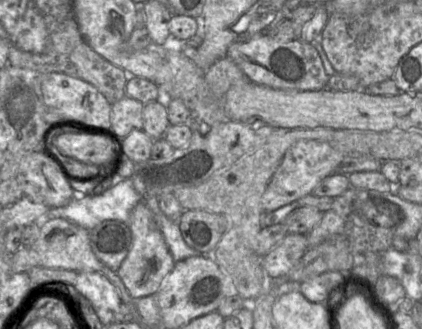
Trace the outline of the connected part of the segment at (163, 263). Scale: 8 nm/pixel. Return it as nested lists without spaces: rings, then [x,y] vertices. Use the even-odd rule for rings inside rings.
[[[144,201],[139,202],[131,211],[128,227],[131,231],[131,246],[116,272],[132,298],[155,295],[173,269],[175,261],[155,223],[151,210]]]

